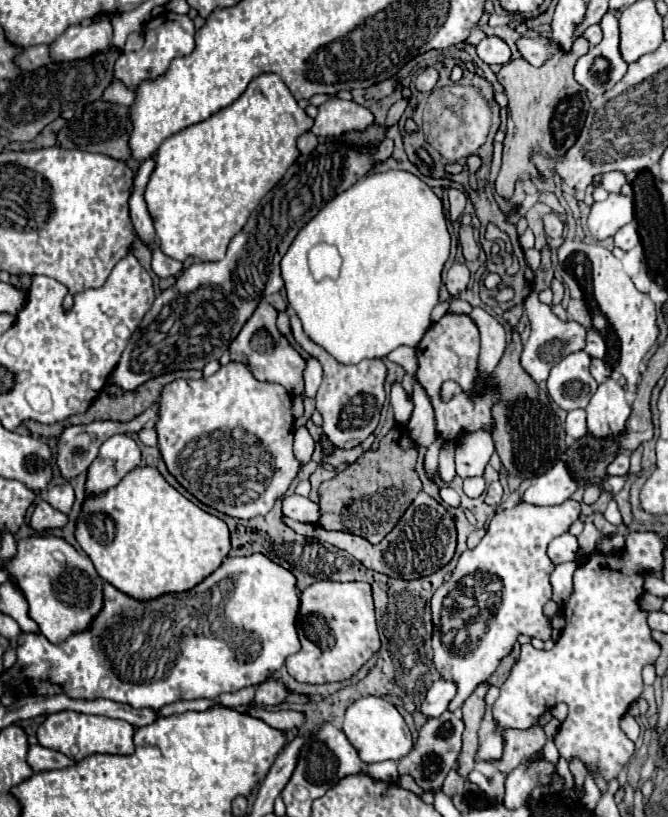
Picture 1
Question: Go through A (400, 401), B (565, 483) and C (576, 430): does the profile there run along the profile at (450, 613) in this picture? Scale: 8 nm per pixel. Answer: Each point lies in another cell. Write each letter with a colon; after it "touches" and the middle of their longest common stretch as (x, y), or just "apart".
A: apart
B: touches (544, 505)
C: apart

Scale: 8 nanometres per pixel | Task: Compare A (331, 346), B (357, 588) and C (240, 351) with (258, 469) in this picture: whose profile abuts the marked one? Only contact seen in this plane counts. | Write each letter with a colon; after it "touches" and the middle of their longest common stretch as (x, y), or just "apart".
A: apart
B: apart
C: touches (261, 380)

